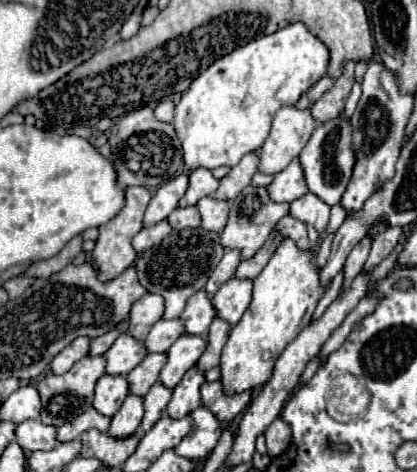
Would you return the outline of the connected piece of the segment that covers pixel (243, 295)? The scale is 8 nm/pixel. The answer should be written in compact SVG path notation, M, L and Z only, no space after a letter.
M231 278L229 282L225 282L217 290L217 294L211 298L213 308L217 312L217 318L235 326L251 304L251 290L253 290L251 280Z

